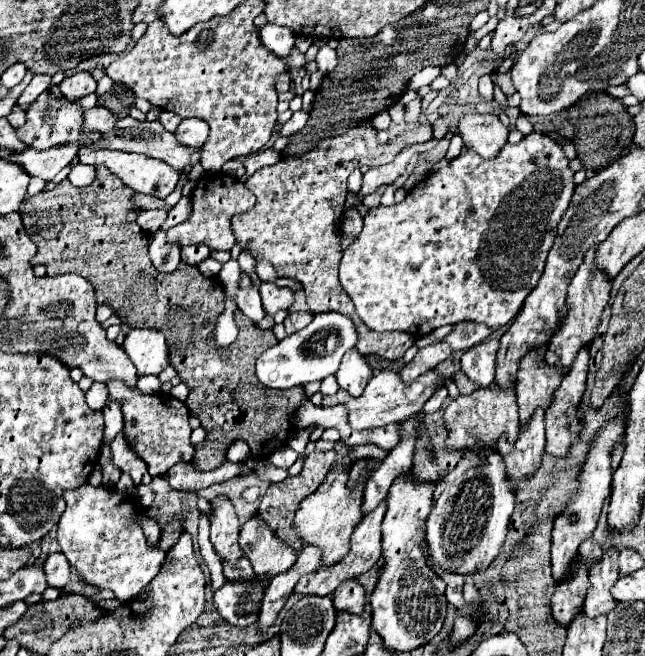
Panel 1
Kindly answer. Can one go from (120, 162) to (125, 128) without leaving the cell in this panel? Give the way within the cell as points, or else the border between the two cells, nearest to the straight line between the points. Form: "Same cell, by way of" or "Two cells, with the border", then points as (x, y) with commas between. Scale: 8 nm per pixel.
Two cells, with the border (92, 143), (95, 148), (108, 148), (109, 150), (149, 155), (154, 159), (165, 161), (174, 169), (183, 170)

